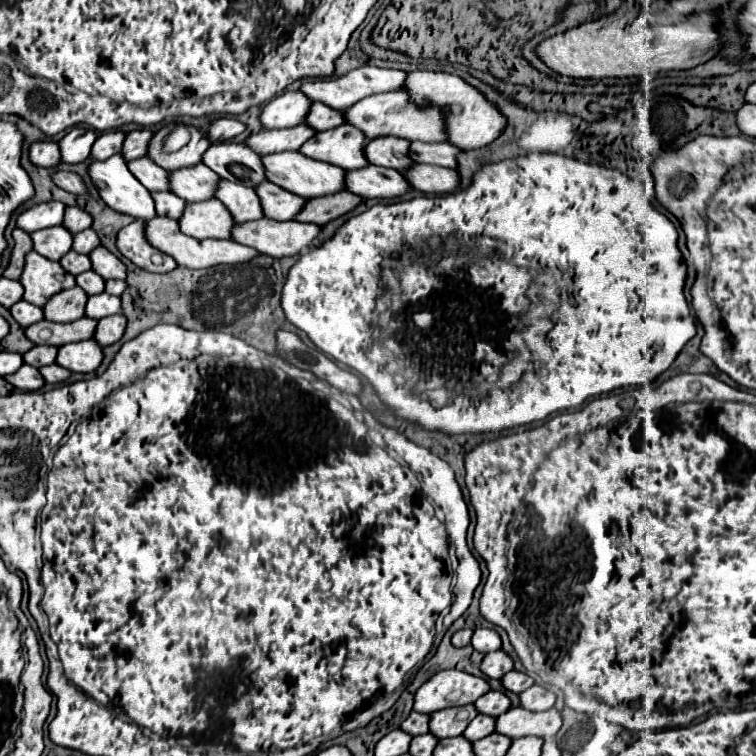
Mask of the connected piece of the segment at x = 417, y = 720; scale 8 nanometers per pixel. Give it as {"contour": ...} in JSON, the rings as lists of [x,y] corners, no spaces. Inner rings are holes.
{"contour":[[[413,711],[403,723],[401,723],[401,729],[405,731],[405,733],[409,733],[409,735],[425,735],[425,733],[429,733],[429,717],[427,715],[423,715],[423,713],[417,713],[417,711]]]}

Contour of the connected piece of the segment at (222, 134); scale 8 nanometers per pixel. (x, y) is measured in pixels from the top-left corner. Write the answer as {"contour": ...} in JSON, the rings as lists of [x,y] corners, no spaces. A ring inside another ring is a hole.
{"contour":[[[221,117],[221,119],[215,119],[215,121],[209,123],[207,137],[211,139],[211,143],[215,143],[215,141],[231,141],[243,131],[245,131],[245,125],[239,123],[237,119]]]}

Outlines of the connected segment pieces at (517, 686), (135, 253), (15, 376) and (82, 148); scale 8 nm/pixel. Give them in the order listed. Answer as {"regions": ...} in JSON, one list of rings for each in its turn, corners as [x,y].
{"regions":[[[[509,671],[503,679],[501,679],[503,687],[507,691],[513,691],[513,693],[521,693],[525,691],[527,687],[531,687],[535,681],[527,675],[527,673],[519,673],[519,671]]],[[[133,221],[131,225],[123,227],[117,233],[115,241],[117,249],[123,257],[127,257],[137,267],[149,271],[149,273],[169,273],[177,267],[173,257],[163,255],[155,247],[151,247],[145,239],[145,221]]],[[[23,365],[17,373],[11,373],[5,377],[9,383],[13,383],[13,387],[21,389],[21,391],[37,391],[45,385],[45,381],[41,379],[41,373],[31,367],[31,365]]],[[[77,127],[71,129],[61,141],[59,141],[59,149],[61,149],[61,161],[63,163],[81,163],[89,157],[91,153],[91,145],[97,139],[95,131],[85,131],[83,135],[77,137]]]]}

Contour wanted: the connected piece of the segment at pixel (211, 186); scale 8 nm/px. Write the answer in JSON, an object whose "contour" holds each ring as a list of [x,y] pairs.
{"contour":[[[203,163],[169,173],[169,191],[189,203],[211,199],[217,189],[217,183],[219,175]]]}

